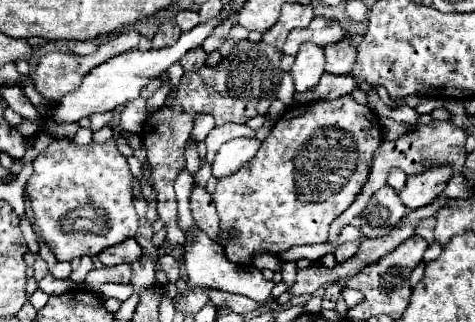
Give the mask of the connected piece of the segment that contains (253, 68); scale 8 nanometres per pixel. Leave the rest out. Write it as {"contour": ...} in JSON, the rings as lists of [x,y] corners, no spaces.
{"contour":[[[238,42],[228,56],[216,66],[202,66],[196,72],[184,72],[176,92],[172,92],[164,106],[148,116],[142,130],[142,144],[146,148],[148,164],[152,166],[154,188],[158,192],[158,216],[166,224],[166,240],[172,246],[184,246],[184,236],[176,224],[176,194],[174,180],[186,168],[184,148],[186,148],[194,128],[196,114],[210,114],[216,126],[226,122],[246,124],[258,114],[266,114],[272,100],[276,100],[278,86],[282,80],[280,68],[282,52],[266,42]]]}

